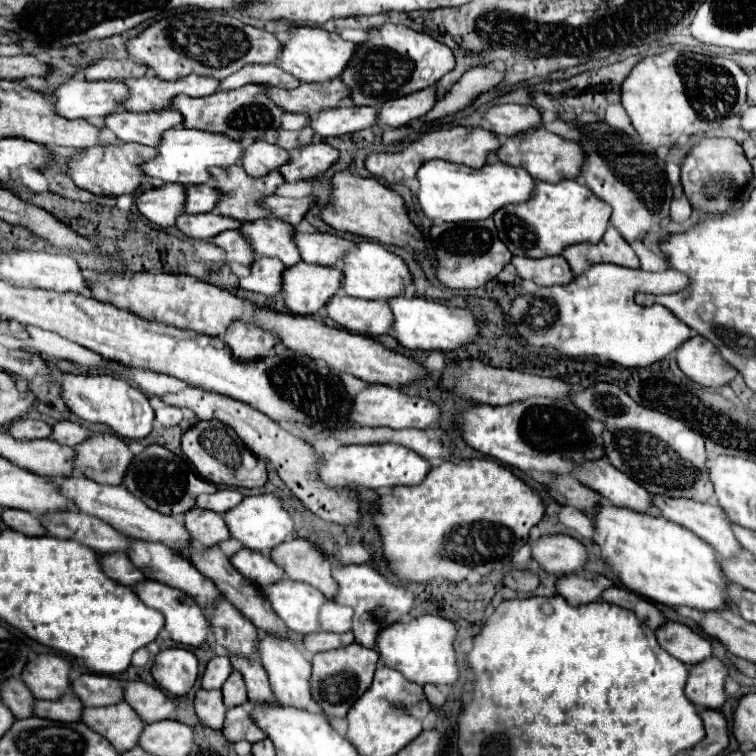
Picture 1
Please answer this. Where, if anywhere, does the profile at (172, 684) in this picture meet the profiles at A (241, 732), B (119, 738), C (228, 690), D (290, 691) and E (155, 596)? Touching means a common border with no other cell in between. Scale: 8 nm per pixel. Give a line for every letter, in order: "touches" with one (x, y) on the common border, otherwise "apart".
A: apart
B: apart
C: apart
D: apart
E: touches (184, 646)

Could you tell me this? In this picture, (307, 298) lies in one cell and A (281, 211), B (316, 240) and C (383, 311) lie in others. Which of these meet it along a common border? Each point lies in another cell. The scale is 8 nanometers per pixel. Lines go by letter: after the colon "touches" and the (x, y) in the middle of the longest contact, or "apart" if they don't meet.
A: apart
B: touches (318, 264)
C: touches (328, 300)

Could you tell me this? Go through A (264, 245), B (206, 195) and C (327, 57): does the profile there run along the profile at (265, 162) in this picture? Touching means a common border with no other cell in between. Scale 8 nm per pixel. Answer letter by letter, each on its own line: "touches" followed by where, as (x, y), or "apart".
A: apart
B: apart
C: apart

